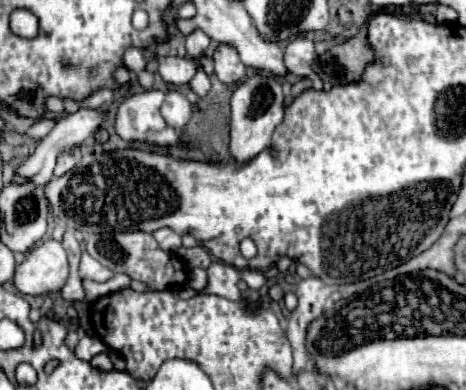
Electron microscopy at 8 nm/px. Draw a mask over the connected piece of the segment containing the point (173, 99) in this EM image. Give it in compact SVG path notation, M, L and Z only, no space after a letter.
M167 92L161 114L173 128L181 130L191 120L191 102L181 92Z

